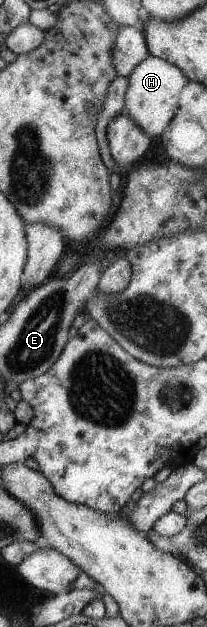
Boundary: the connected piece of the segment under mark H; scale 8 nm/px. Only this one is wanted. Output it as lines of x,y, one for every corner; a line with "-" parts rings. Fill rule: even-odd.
153,55
138,62
126,77
128,86
122,113
131,117
150,137
159,135
176,113
179,93
187,84
187,77
175,65

